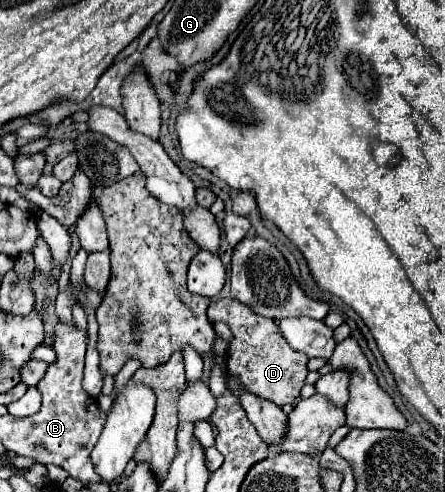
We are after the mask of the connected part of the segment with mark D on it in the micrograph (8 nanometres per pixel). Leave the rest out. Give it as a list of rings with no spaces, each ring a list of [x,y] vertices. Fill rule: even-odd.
[[[231,297],[219,299],[207,307],[207,317],[211,323],[223,321],[233,331],[233,341],[229,343],[229,353],[225,359],[225,365],[229,371],[233,371],[243,387],[259,397],[265,397],[279,407],[285,403],[293,403],[299,397],[299,391],[307,377],[307,357],[303,353],[297,353],[289,347],[285,337],[279,331],[279,325],[273,319],[261,317],[253,313],[245,303],[235,301]]]

